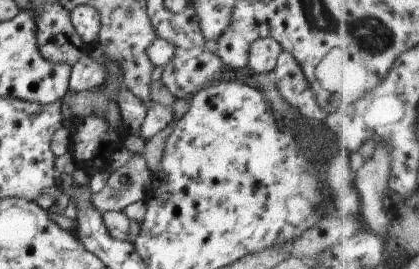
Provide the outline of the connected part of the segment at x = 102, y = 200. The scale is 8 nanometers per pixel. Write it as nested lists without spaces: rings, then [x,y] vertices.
[[[134,154],[131,159],[122,167],[109,170],[109,176],[106,184],[98,191],[98,193],[91,194],[91,204],[94,209],[100,213],[108,210],[123,210],[128,204],[145,199],[150,189],[150,182],[152,179],[151,172],[145,166],[145,161],[142,155]]]

